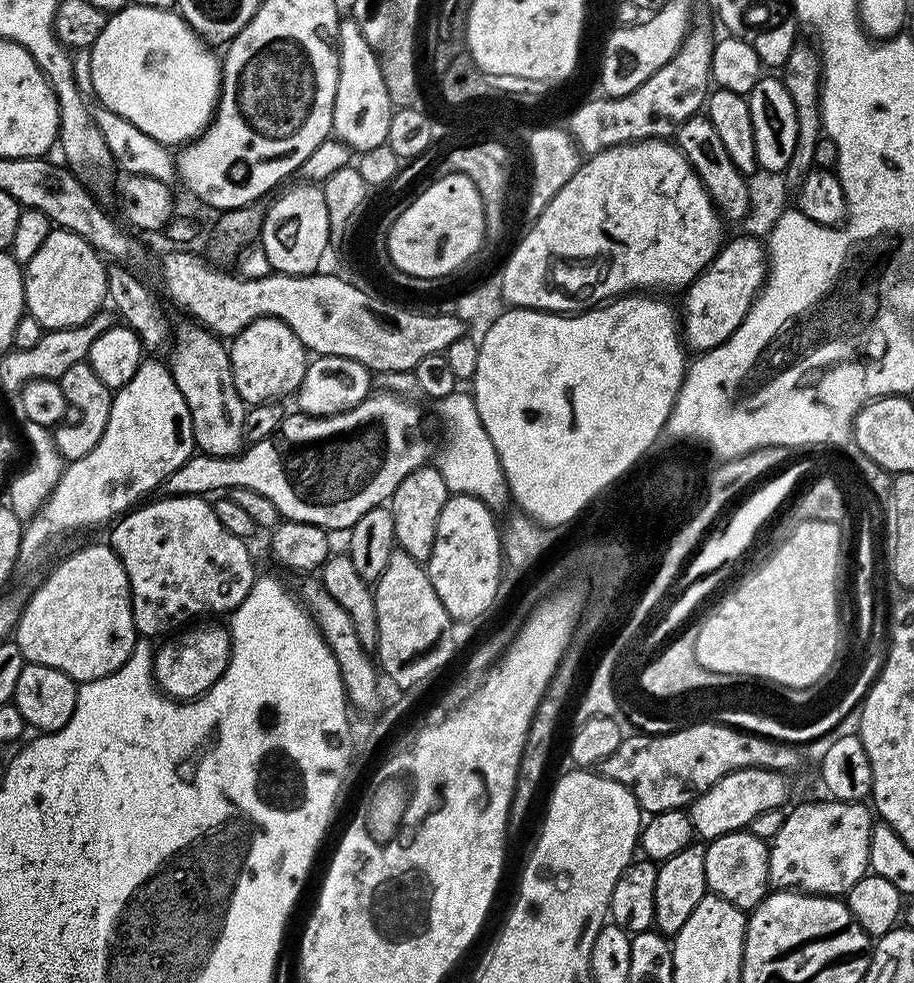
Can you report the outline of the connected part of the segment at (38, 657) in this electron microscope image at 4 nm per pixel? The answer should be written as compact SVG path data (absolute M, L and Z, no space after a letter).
M107 543L88 544L85 548L80 548L77 552L70 553L69 556L41 582L40 589L29 598L28 604L26 600L26 603L23 605L20 613L20 621L16 623L14 629L14 643L20 647L20 653L24 655L24 659L27 663L50 666L54 670L66 674L69 678L77 682L87 682L108 676L111 672L118 670L128 661L130 654L134 650L134 646L138 643L138 633L134 626L134 618L132 617L132 591L128 585L126 570L122 566L122 562L117 558L115 552L112 551Z

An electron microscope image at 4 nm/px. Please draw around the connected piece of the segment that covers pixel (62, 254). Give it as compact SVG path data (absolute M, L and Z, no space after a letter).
M57 227L49 234L46 242L38 246L38 254L28 260L23 273L27 315L33 316L46 330L87 324L101 311L108 295L106 264L101 254L66 228Z

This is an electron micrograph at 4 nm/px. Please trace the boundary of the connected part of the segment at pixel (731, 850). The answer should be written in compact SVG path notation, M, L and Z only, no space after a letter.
M752 830L731 832L713 839L704 849L708 892L721 896L734 906L751 910L761 904L770 891L768 883L768 849Z

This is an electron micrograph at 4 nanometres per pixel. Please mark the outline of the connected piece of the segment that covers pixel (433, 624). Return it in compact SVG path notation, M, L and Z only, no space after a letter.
M399 550L393 551L386 570L375 581L374 595L379 630L376 651L379 667L383 675L385 672L390 679L397 680L400 686L406 686L416 678L416 674L407 668L412 652L420 651L420 648L432 643L440 629L450 625L450 617L430 582L425 565Z

